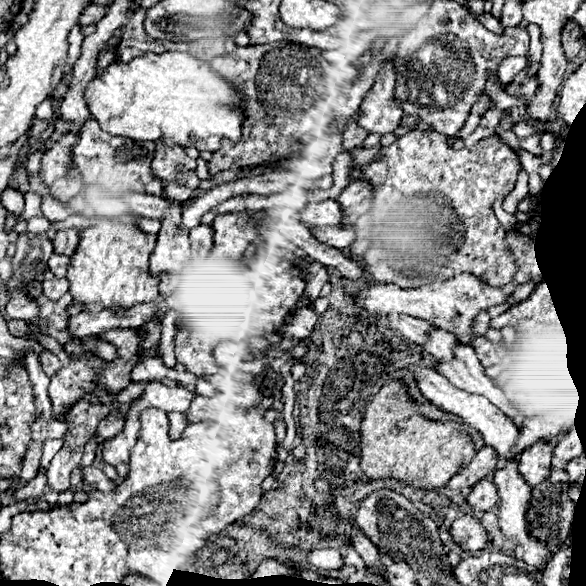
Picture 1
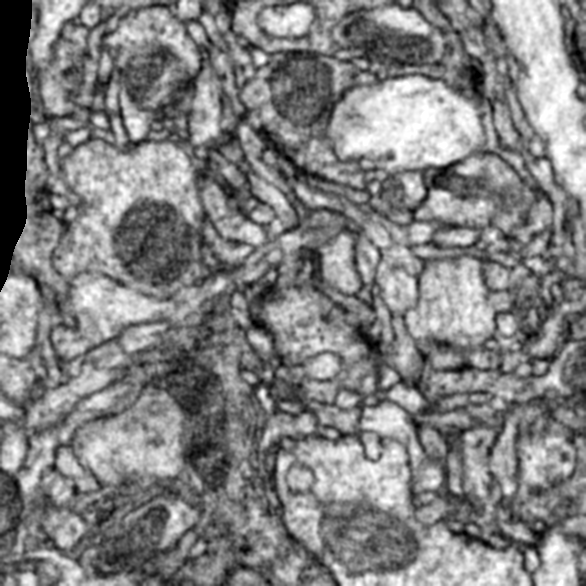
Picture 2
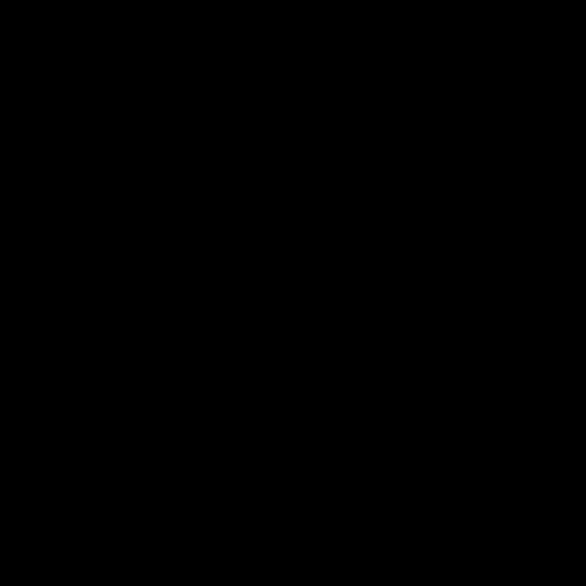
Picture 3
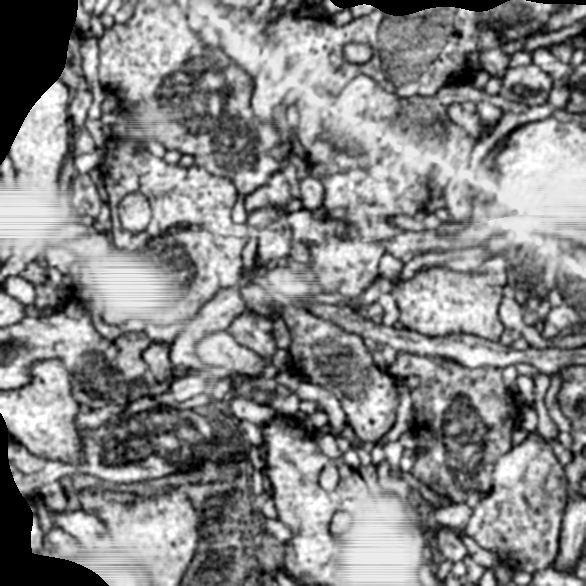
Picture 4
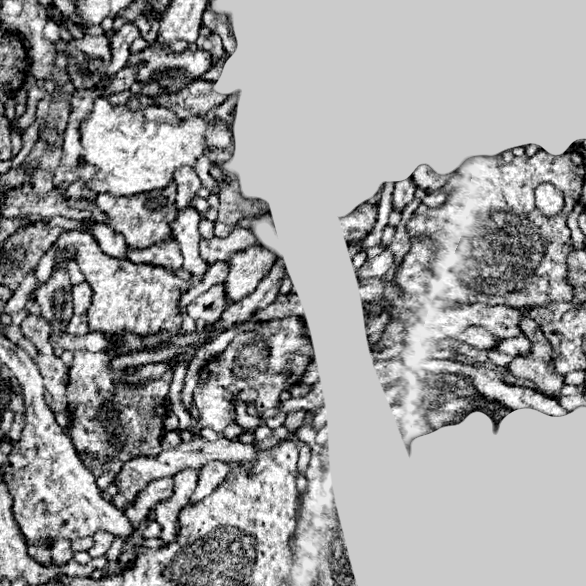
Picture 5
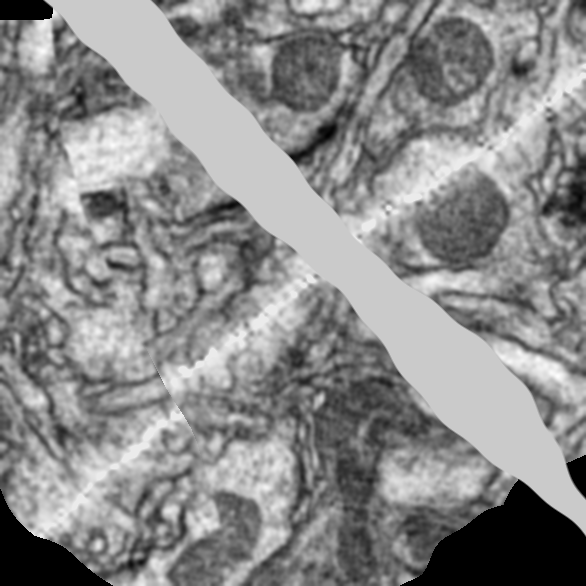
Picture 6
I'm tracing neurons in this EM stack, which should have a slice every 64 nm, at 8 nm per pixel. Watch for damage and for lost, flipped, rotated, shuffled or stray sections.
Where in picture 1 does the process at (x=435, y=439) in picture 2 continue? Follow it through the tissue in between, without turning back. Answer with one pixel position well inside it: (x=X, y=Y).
(x=108, y=429)

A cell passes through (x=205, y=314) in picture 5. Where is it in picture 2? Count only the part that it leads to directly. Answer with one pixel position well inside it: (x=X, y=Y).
(x=366, y=256)

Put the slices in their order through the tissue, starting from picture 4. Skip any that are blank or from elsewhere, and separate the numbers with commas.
4, 5, 6, 1, 2

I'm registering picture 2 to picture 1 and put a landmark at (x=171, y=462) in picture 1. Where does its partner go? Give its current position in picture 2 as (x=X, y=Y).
(x=372, y=482)

